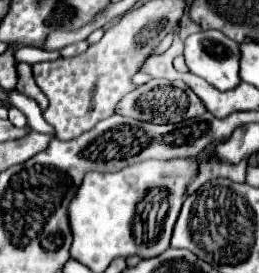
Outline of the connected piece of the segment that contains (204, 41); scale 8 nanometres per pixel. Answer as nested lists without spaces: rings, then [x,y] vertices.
[[[199,31],[185,39],[185,63],[187,63],[189,71],[203,77],[209,85],[213,85],[219,91],[235,89],[241,83],[239,59],[241,59],[239,43],[229,39],[221,31]]]

